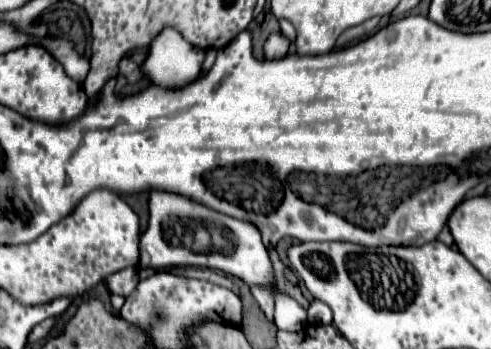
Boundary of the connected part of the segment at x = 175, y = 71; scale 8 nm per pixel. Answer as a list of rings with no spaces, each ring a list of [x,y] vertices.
[[[165,28],[153,40],[149,56],[143,64],[143,72],[151,78],[153,84],[177,88],[199,76],[203,58],[203,48],[189,44],[183,40],[183,36],[179,36],[179,32],[173,32],[173,28]]]

